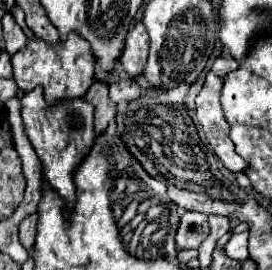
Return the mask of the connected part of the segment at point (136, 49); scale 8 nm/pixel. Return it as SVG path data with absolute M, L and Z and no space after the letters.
M139 21L131 27L127 39L125 39L125 47L121 53L121 65L123 69L135 77L143 71L143 65L147 61L147 49L149 49L149 37L145 31L145 25Z

